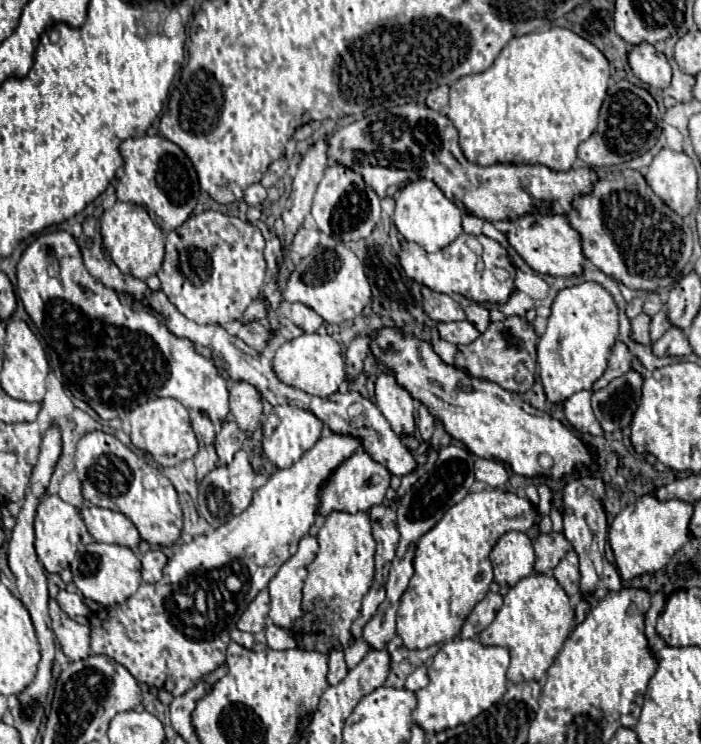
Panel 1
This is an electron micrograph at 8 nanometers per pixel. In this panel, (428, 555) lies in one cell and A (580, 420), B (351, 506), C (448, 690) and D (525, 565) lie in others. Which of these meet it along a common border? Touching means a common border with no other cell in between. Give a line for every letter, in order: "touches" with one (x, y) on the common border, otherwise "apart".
A: apart
B: apart
C: touches (448, 641)
D: touches (495, 545)

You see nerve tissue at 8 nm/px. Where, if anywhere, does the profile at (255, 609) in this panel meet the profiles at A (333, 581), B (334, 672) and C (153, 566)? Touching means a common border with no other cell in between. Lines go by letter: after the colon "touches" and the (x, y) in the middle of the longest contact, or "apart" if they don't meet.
A: apart
B: apart
C: apart

